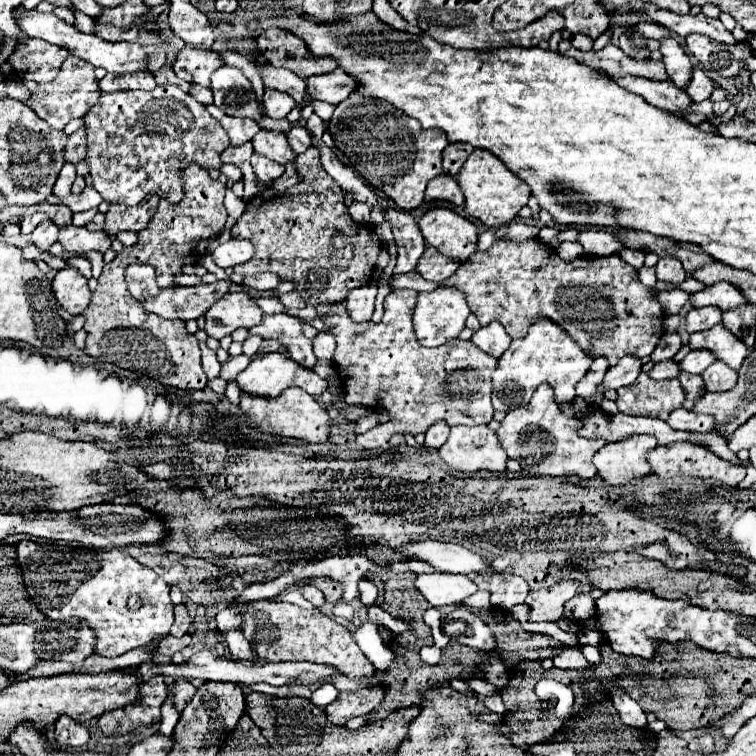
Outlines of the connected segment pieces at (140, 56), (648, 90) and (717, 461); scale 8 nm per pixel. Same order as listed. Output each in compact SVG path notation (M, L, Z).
M16 6L12 10L12 16L16 18L16 24L20 26L20 30L30 36L30 38L40 38L40 40L46 40L50 44L58 44L58 46L64 46L72 56L76 58L84 58L86 62L90 62L92 66L100 66L108 72L136 72L136 70L146 70L146 54L142 52L140 44L132 44L132 42L108 42L96 34L88 36L88 34L82 34L80 30L76 30L74 26L66 24L64 20L60 20L56 14L46 14L46 12L40 12L36 8L28 10L24 6Z
M614 78L620 86L624 86L626 90L640 94L642 98L646 98L646 102L668 110L668 112L678 112L678 114L688 114L688 110L692 108L692 98L688 98L686 90L680 90L676 86L672 86L672 82L652 82L648 78Z
M674 442L672 446L656 446L654 450L648 452L648 462L652 472L656 472L660 478L674 478L686 474L686 476L706 478L718 486L728 486L728 488L738 486L738 482L746 476L746 468L742 464L732 464L728 460L722 460L710 448L698 446L694 442Z

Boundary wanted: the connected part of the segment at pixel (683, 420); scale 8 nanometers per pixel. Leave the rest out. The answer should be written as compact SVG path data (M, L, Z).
M678 408L670 414L668 424L674 430L682 432L698 432L698 434L710 434L714 432L714 418L708 418L708 414L696 414L694 410Z

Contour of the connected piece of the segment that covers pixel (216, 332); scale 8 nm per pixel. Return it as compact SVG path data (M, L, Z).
M228 292L204 314L206 334L220 340L224 336L230 336L236 328L250 330L262 322L262 316L264 312L254 298L248 298L244 292Z

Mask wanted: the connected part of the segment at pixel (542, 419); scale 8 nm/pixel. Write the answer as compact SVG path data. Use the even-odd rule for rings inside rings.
M540 384L524 408L510 410L506 418L500 422L496 430L500 444L508 452L510 458L520 460L522 470L536 476L560 476L560 478L592 478L596 468L592 464L592 456L606 444L604 440L588 440L576 434L580 428L578 418L566 416L554 400L554 390L548 384Z

